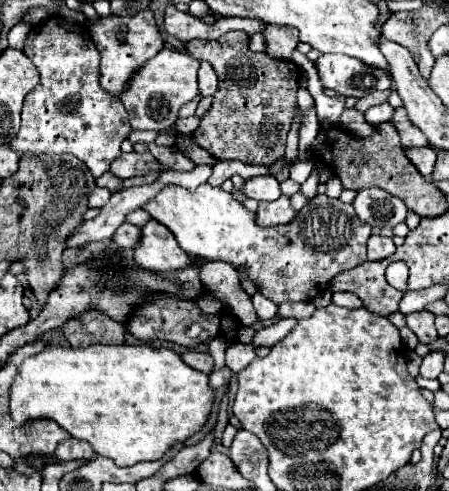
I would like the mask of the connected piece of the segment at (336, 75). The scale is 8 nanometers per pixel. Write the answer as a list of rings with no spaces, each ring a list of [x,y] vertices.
[[[323,54],[317,60],[319,78],[325,88],[343,96],[363,98],[377,90],[391,88],[391,78],[381,68],[369,68],[345,54]]]

